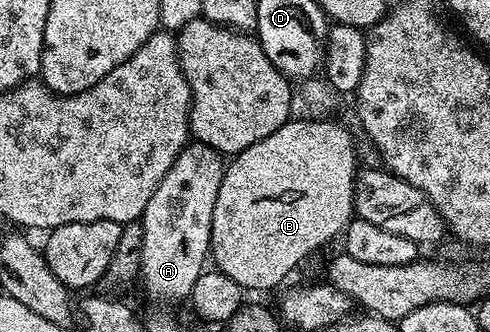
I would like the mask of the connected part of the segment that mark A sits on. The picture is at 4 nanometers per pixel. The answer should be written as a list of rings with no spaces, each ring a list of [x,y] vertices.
[[[197,142],[189,143],[150,196],[140,219],[143,240],[139,272],[150,297],[161,298],[164,302],[187,299],[194,288],[194,280],[204,273],[211,253],[214,204],[221,187],[223,167],[223,159],[216,150]]]

